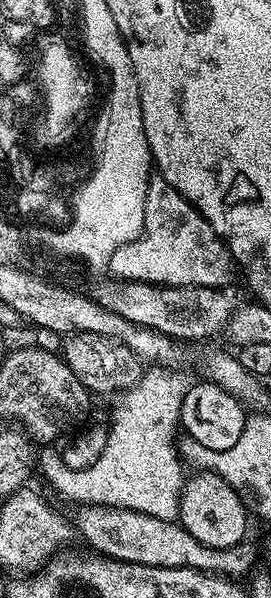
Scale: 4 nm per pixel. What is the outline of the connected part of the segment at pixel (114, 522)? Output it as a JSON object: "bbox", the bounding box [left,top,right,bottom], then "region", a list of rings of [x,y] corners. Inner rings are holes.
{"bbox":[74,505,253,579],"region":[[[80,505],[77,510],[74,529],[79,536],[80,533],[84,536],[87,548],[116,561],[142,563],[146,567],[196,569],[199,573],[215,573],[217,577],[233,579],[253,572],[252,549],[248,543],[231,545],[229,549],[211,549],[209,545],[198,543],[198,539],[176,521],[163,521],[154,515],[116,509],[112,505]]]}

